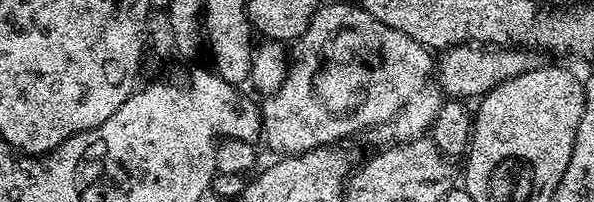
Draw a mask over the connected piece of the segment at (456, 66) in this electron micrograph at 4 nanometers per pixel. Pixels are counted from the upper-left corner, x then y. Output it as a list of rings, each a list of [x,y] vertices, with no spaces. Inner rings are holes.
[[[482,44],[454,45],[437,61],[437,84],[451,99],[482,98],[502,81],[513,79],[522,73],[540,68],[541,61],[534,52],[523,47],[484,47]],[[536,57],[536,58],[535,58]]]

